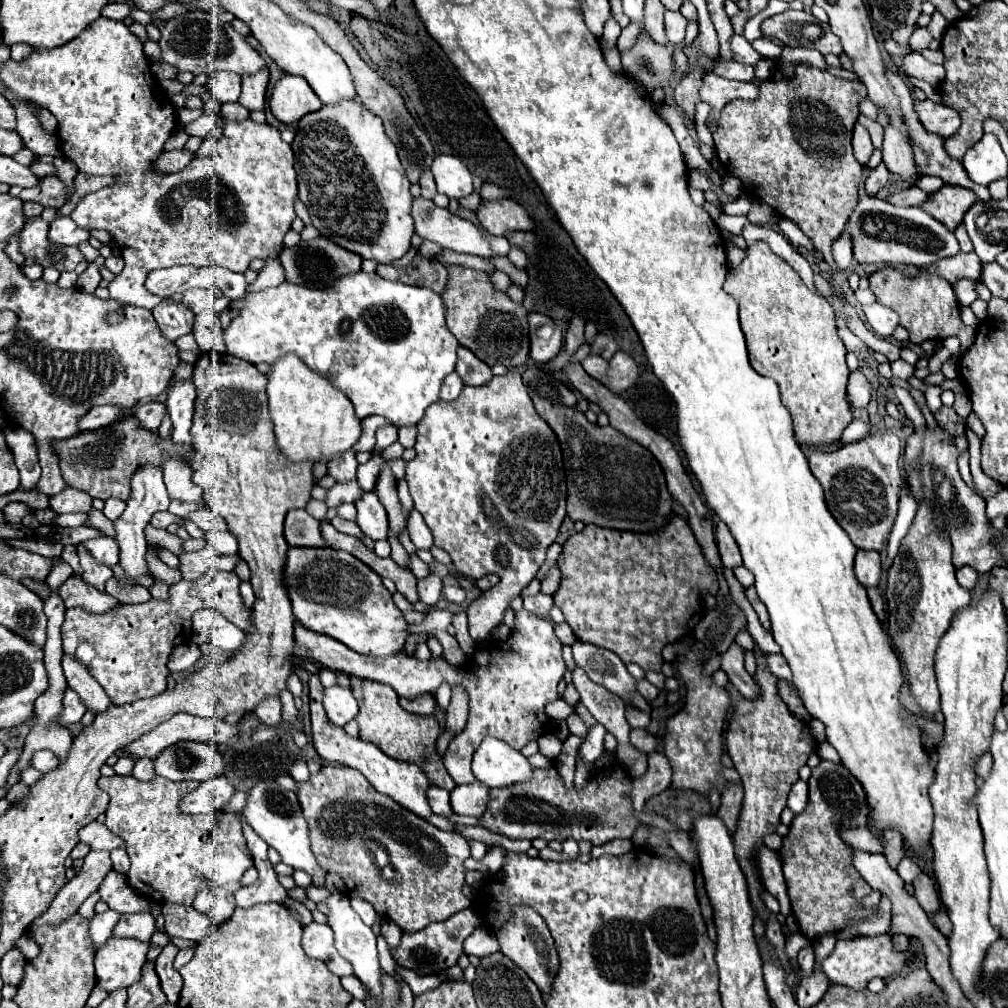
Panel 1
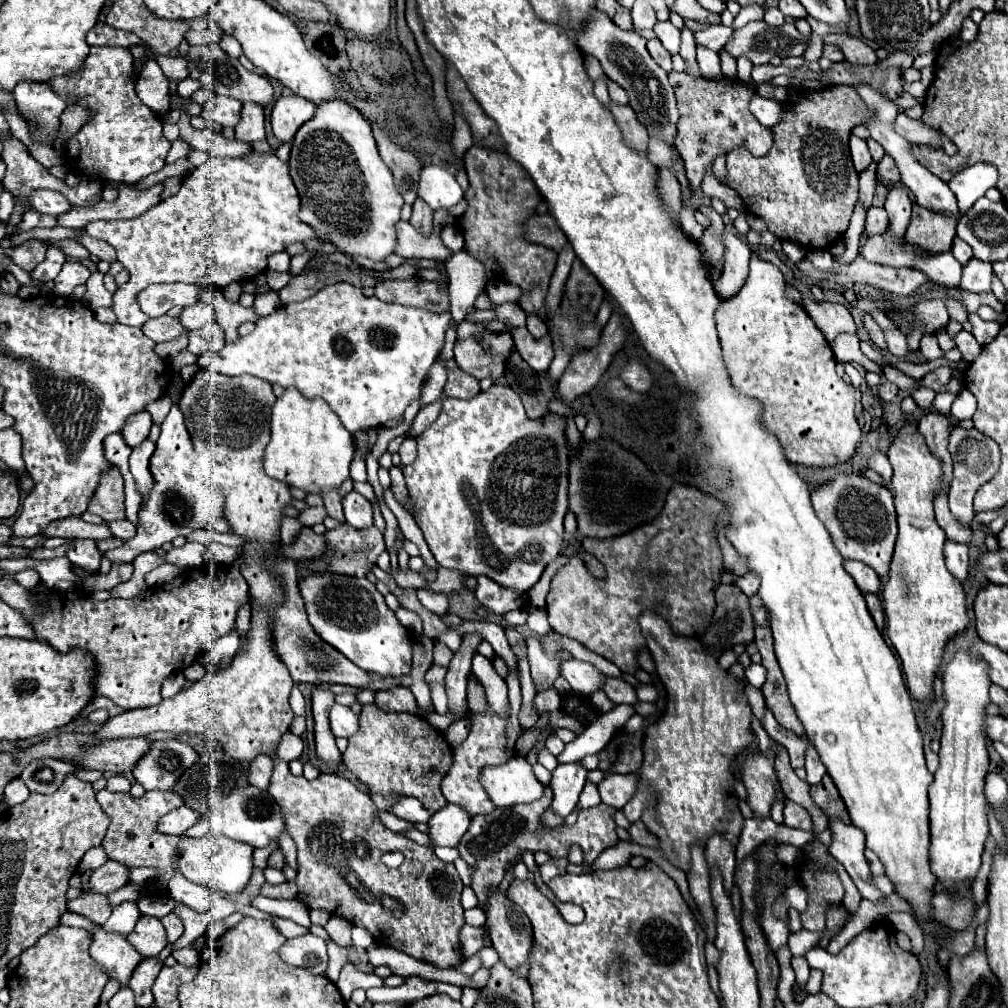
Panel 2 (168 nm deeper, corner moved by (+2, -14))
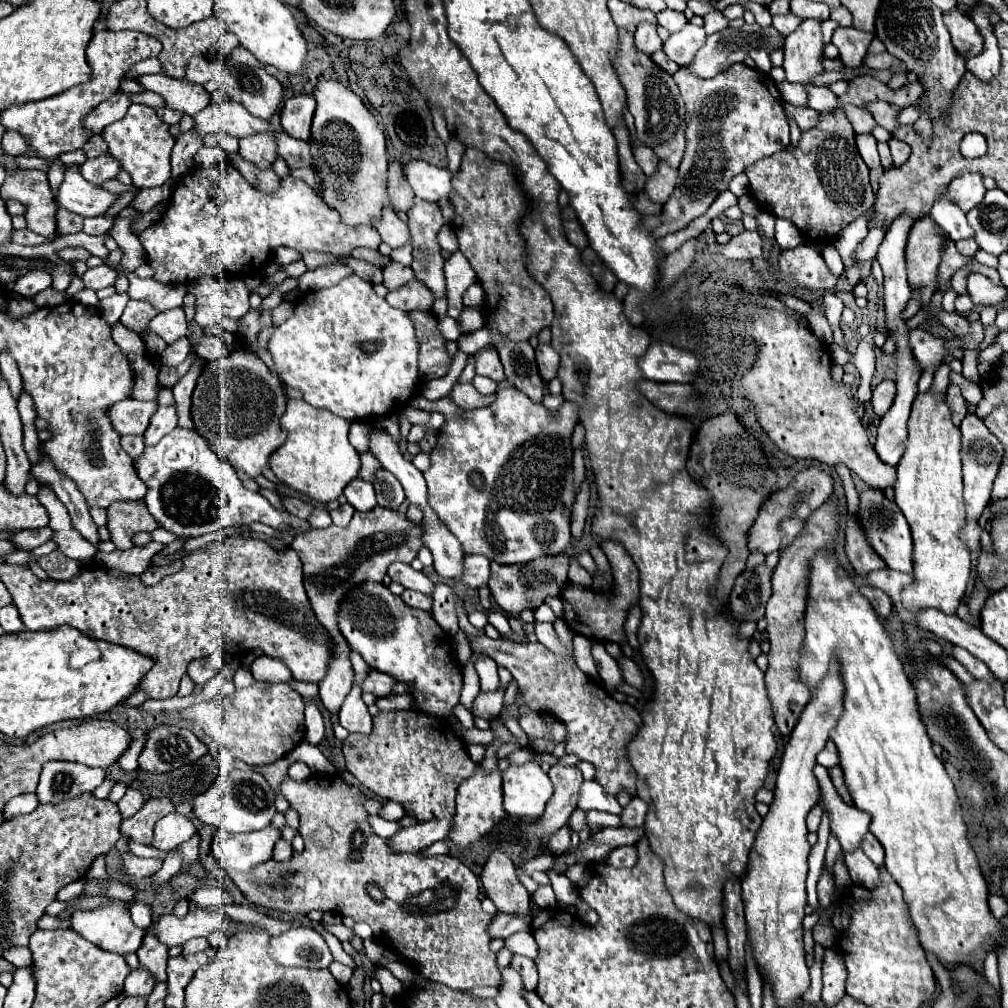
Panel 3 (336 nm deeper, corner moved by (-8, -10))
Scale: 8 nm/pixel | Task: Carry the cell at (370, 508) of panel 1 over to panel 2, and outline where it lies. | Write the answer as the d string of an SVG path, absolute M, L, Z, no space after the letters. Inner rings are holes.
M351 490L343 498L343 512L345 512L345 522L349 522L353 528L369 528L373 524L373 512L369 500L355 490Z

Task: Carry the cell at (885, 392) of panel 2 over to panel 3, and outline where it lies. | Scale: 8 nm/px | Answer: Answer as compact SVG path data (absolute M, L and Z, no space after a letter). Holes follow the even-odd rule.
M883 380L883 382L873 390L871 404L873 404L873 410L875 410L877 416L883 416L883 414L891 408L891 404L893 404L893 400L895 400L895 392L897 392L897 388L895 388L895 382L893 382L893 380Z

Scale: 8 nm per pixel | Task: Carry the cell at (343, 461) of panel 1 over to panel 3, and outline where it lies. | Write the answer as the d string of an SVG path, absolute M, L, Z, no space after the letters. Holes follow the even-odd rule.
M349 502L341 504L337 510L331 510L333 524L335 524L335 526L347 526L347 524L351 522L351 518L353 518L353 512L355 512L355 508L353 508Z

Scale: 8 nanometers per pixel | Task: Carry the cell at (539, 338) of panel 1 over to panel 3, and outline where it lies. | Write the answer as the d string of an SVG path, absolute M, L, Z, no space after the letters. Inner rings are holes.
M539 344L535 348L537 354L537 366L539 366L539 374L545 382L549 382L551 378L557 376L559 370L559 354L551 348L551 344Z

